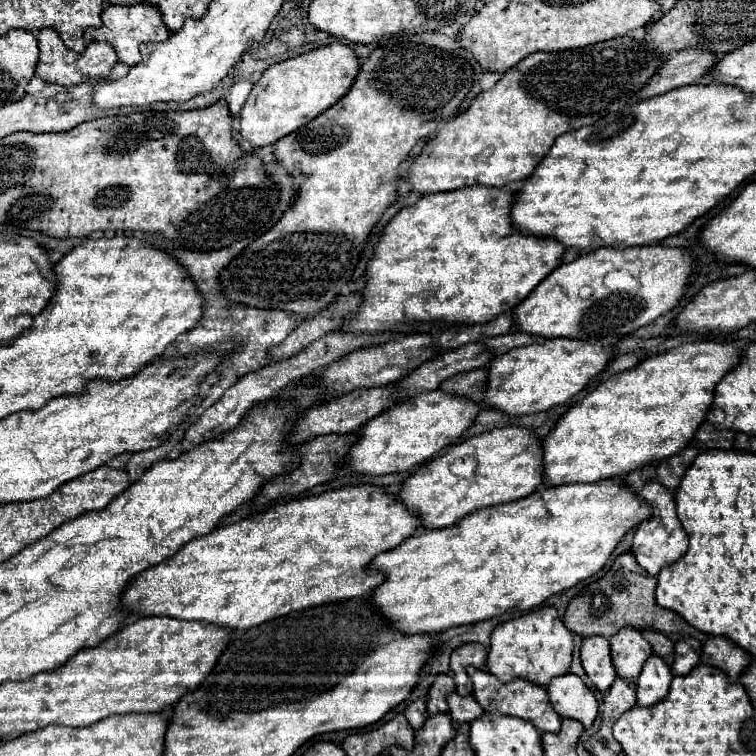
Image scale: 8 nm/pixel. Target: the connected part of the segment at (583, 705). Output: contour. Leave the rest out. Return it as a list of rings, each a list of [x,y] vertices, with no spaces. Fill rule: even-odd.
[[[565,673],[561,677],[553,677],[551,683],[547,685],[549,701],[553,709],[561,717],[571,717],[581,721],[585,727],[591,727],[599,703],[593,695],[593,691],[583,683],[583,679],[575,673]]]

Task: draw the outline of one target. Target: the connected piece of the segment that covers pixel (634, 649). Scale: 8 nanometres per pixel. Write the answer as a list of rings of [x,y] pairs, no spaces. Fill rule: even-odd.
[[[623,627],[609,639],[609,643],[617,675],[625,679],[637,679],[647,657],[653,653],[641,631],[635,627]]]

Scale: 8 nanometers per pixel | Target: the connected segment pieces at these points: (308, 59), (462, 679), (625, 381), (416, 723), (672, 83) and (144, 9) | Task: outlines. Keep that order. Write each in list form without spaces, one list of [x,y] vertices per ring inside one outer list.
[[[339,41],[271,65],[253,85],[251,95],[239,113],[241,141],[249,143],[251,147],[265,147],[293,133],[323,113],[327,107],[337,103],[337,99],[343,97],[343,93],[351,87],[357,71],[359,59]]]
[[[465,643],[453,649],[451,653],[451,673],[457,685],[459,695],[471,693],[471,679],[467,675],[467,665],[475,665],[477,669],[483,669],[487,661],[487,649],[479,643]]]
[[[709,341],[699,345],[681,345],[641,361],[633,369],[609,377],[597,385],[597,389],[587,393],[579,403],[571,405],[553,425],[551,433],[541,441],[543,483],[547,487],[559,487],[567,483],[597,483],[603,479],[627,475],[645,463],[679,453],[691,441],[699,423],[705,419],[713,401],[715,385],[729,369],[735,367],[739,355],[741,349]]]
[[[419,697],[419,699],[411,701],[405,709],[405,717],[407,717],[407,721],[413,729],[419,729],[423,725],[423,721],[429,717],[427,707],[425,707],[425,697]]]
[[[683,49],[667,57],[657,69],[657,73],[649,79],[649,83],[637,93],[637,99],[649,99],[655,95],[663,95],[671,89],[689,85],[707,75],[707,69],[713,65],[713,55],[705,49]]]
[[[147,3],[107,5],[105,11],[101,13],[101,19],[103,19],[103,25],[99,29],[93,29],[91,39],[109,43],[115,49],[119,61],[125,65],[137,65],[141,61],[141,55],[139,55],[141,43],[145,43],[145,41],[167,41],[169,39],[169,31],[161,21],[161,13]]]

